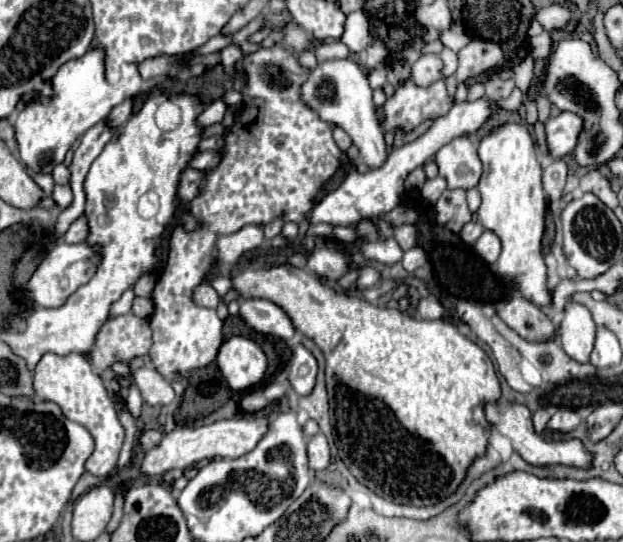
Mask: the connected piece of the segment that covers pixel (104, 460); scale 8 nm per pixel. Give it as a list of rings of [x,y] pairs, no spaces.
[[[45,354],[33,370],[33,386],[35,386],[35,396],[39,400],[55,402],[63,410],[65,418],[83,424],[91,432],[95,440],[95,450],[87,458],[85,470],[99,478],[107,476],[117,464],[125,430],[119,422],[117,410],[113,400],[109,398],[109,392],[105,390],[101,378],[93,374],[91,364],[85,360],[85,356],[83,354],[67,354],[67,356]]]

